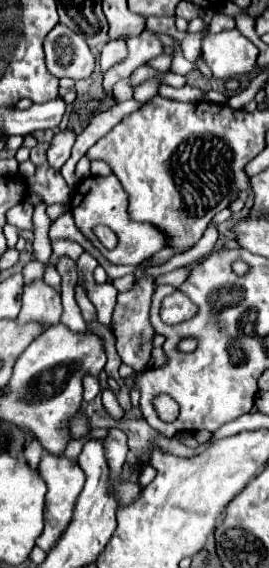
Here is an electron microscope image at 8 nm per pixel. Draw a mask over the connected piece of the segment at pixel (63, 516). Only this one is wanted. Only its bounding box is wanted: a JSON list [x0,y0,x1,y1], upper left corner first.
[37,453,85,551]

